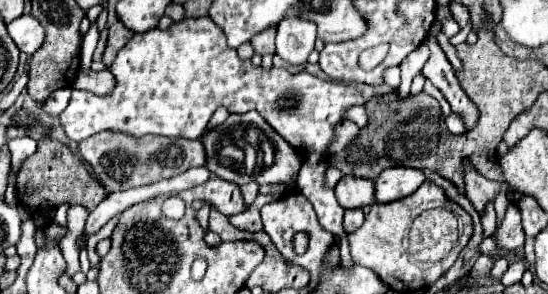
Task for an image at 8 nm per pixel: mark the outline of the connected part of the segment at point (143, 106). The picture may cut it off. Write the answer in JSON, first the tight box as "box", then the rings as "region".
{"box":[60,17,366,268],"region":[[[200,17],[200,19],[184,19],[180,23],[172,23],[166,31],[152,29],[146,33],[134,35],[116,55],[114,63],[110,65],[110,71],[116,79],[114,91],[110,95],[98,97],[86,91],[72,91],[68,107],[62,111],[60,121],[62,127],[66,129],[66,135],[74,141],[88,139],[96,133],[102,131],[114,131],[114,133],[126,133],[132,137],[142,137],[142,135],[159,135],[170,138],[198,139],[204,133],[206,121],[212,117],[216,107],[224,105],[228,113],[248,113],[250,109],[258,111],[278,135],[282,135],[292,147],[296,147],[304,155],[304,165],[302,165],[302,175],[298,177],[298,191],[312,203],[320,225],[330,231],[332,235],[339,236],[339,250],[341,264],[344,268],[350,268],[354,262],[350,255],[347,241],[347,233],[342,229],[342,215],[344,209],[334,197],[334,191],[326,187],[326,167],[328,167],[328,145],[334,139],[334,127],[342,123],[344,113],[352,105],[364,105],[366,99],[354,85],[346,83],[336,83],[336,81],[326,81],[320,77],[314,77],[306,71],[302,73],[288,73],[284,67],[254,67],[250,59],[240,59],[236,49],[226,45],[226,35],[224,31],[210,19],[210,17]]]}

